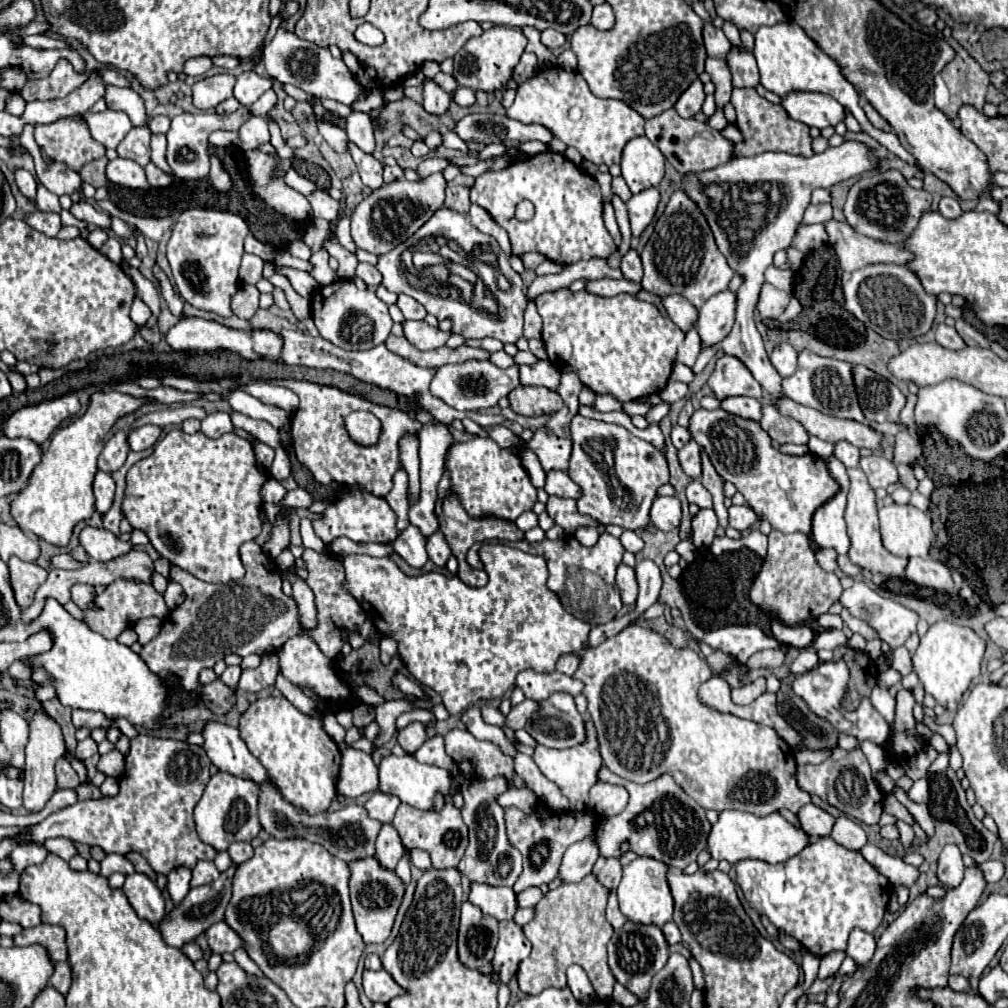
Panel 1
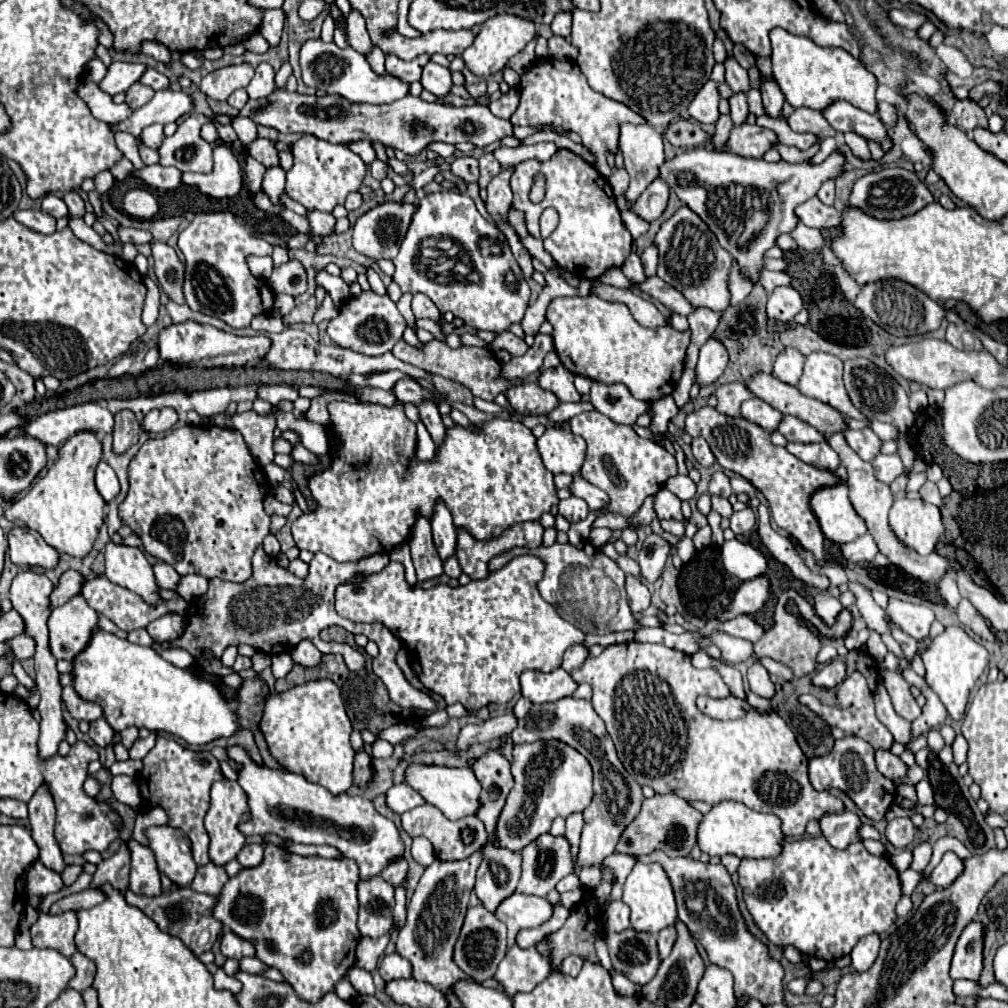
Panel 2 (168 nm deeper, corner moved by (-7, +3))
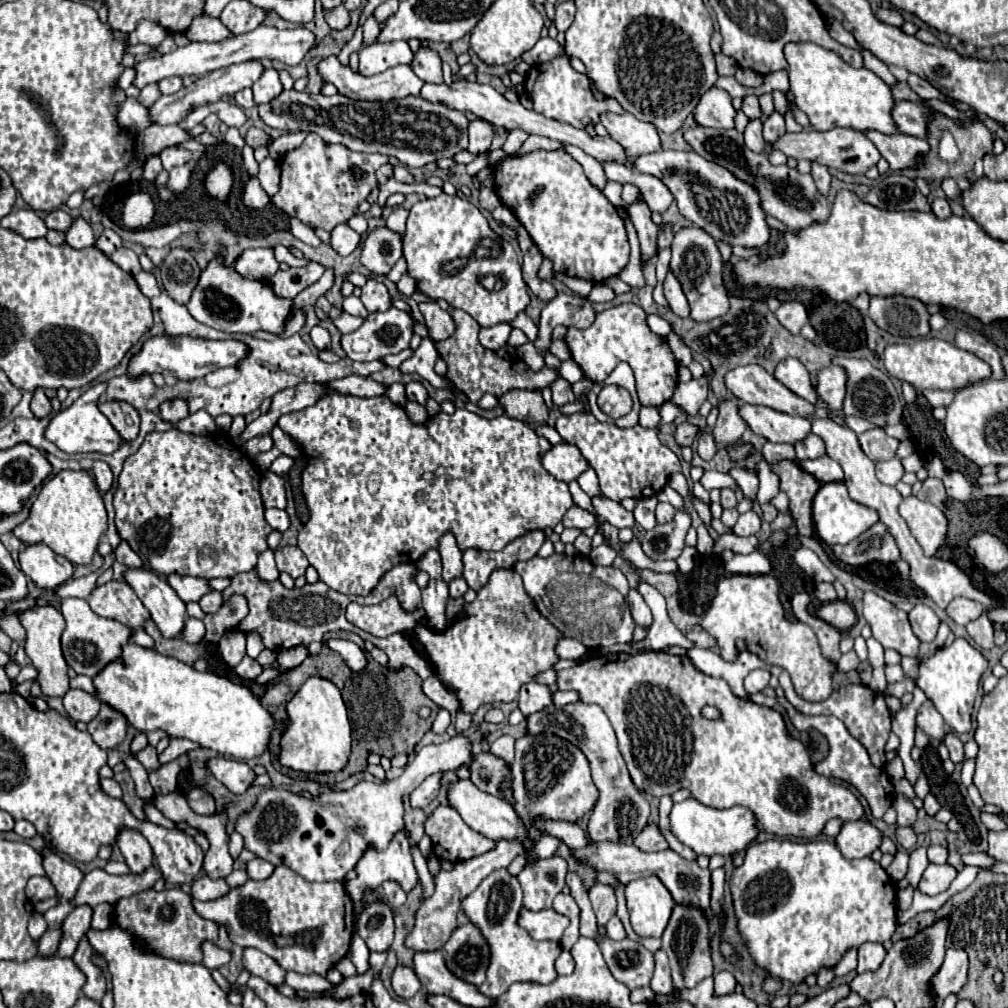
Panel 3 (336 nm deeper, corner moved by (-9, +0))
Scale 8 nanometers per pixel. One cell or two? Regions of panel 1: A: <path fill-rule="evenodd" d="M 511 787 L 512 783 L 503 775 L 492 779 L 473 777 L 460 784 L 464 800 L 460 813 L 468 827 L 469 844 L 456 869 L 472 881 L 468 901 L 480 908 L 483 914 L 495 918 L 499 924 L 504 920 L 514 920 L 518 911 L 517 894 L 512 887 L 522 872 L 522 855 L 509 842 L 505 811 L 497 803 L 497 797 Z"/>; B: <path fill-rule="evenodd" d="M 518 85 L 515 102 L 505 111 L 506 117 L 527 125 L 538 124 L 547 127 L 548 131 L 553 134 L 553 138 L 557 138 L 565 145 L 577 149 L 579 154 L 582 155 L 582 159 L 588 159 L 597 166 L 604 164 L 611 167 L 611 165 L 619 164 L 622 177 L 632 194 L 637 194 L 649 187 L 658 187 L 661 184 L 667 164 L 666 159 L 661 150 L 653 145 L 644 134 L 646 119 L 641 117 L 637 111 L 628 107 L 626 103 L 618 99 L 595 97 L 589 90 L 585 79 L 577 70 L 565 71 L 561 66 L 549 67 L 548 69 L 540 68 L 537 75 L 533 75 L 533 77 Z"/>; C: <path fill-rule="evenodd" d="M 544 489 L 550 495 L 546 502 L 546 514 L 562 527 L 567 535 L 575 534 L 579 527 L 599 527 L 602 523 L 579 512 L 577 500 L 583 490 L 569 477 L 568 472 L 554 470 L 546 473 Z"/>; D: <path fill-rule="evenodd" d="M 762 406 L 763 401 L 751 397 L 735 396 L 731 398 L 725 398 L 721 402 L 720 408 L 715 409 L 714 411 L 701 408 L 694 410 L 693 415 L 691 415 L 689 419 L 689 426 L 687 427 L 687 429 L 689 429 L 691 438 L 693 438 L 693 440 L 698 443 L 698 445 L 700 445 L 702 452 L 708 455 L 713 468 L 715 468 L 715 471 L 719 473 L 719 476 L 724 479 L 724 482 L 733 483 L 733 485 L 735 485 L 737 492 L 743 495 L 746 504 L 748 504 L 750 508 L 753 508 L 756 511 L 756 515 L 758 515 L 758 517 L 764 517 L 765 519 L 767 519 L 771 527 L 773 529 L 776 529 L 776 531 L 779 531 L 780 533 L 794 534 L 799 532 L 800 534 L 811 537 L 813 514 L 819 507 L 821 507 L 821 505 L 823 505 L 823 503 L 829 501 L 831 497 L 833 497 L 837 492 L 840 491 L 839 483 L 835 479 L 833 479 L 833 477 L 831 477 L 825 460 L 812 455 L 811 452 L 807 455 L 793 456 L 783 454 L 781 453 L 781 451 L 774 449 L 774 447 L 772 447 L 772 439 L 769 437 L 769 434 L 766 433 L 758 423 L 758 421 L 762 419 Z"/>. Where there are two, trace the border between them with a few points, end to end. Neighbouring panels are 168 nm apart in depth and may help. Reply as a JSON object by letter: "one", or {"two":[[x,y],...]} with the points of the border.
{"A":{"two":[[472,883],[481,882],[491,886],[505,885],[511,888]]},"B":{"two":[[643,134],[633,136],[624,144],[618,163]]},"C":{"two":[[550,495],[554,494],[576,500]]},"D":{"two":[[719,408],[738,416],[757,422]]}}

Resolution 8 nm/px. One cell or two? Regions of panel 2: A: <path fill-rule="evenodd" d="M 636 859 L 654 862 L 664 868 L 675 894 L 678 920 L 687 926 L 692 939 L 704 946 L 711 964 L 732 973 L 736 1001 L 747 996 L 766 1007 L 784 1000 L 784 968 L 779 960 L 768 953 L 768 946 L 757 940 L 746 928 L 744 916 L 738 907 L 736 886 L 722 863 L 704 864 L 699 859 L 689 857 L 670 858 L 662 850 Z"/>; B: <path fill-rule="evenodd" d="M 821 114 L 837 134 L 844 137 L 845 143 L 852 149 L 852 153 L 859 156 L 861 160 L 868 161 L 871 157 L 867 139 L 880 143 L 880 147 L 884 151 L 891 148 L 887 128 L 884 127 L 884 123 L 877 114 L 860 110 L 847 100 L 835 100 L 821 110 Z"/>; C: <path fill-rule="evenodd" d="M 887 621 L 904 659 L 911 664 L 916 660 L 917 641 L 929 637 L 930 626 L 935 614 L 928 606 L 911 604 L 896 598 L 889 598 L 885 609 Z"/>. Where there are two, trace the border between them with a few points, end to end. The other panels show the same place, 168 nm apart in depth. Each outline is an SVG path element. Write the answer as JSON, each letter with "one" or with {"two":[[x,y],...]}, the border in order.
{"A":"one","B":{"two":[[841,134],[850,130],[855,131],[866,139]]},"C":{"two":[[889,623],[899,627],[917,640]]}}

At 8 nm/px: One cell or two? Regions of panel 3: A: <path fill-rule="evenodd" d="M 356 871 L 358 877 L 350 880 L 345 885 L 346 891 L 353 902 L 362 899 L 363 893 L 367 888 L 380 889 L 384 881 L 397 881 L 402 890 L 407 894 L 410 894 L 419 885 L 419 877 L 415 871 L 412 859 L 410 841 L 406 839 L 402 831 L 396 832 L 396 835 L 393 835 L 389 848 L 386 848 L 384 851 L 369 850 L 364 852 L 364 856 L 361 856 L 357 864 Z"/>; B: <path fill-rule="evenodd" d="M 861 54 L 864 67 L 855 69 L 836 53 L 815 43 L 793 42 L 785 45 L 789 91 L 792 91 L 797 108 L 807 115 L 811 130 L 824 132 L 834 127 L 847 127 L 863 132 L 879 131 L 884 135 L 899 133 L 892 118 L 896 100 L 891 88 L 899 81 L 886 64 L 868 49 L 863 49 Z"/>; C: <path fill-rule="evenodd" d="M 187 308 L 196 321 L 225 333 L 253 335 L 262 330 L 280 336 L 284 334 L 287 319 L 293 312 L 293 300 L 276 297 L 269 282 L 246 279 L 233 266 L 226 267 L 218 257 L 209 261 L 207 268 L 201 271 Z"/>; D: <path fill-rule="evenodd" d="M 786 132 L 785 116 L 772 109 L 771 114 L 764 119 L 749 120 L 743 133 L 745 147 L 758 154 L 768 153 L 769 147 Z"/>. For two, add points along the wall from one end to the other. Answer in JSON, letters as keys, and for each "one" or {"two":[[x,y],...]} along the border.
{"A":"one","B":{"two":[[864,67],[875,72],[891,86]]},"C":"one","D":{"two":[[763,119],[762,138],[768,148]]}}

